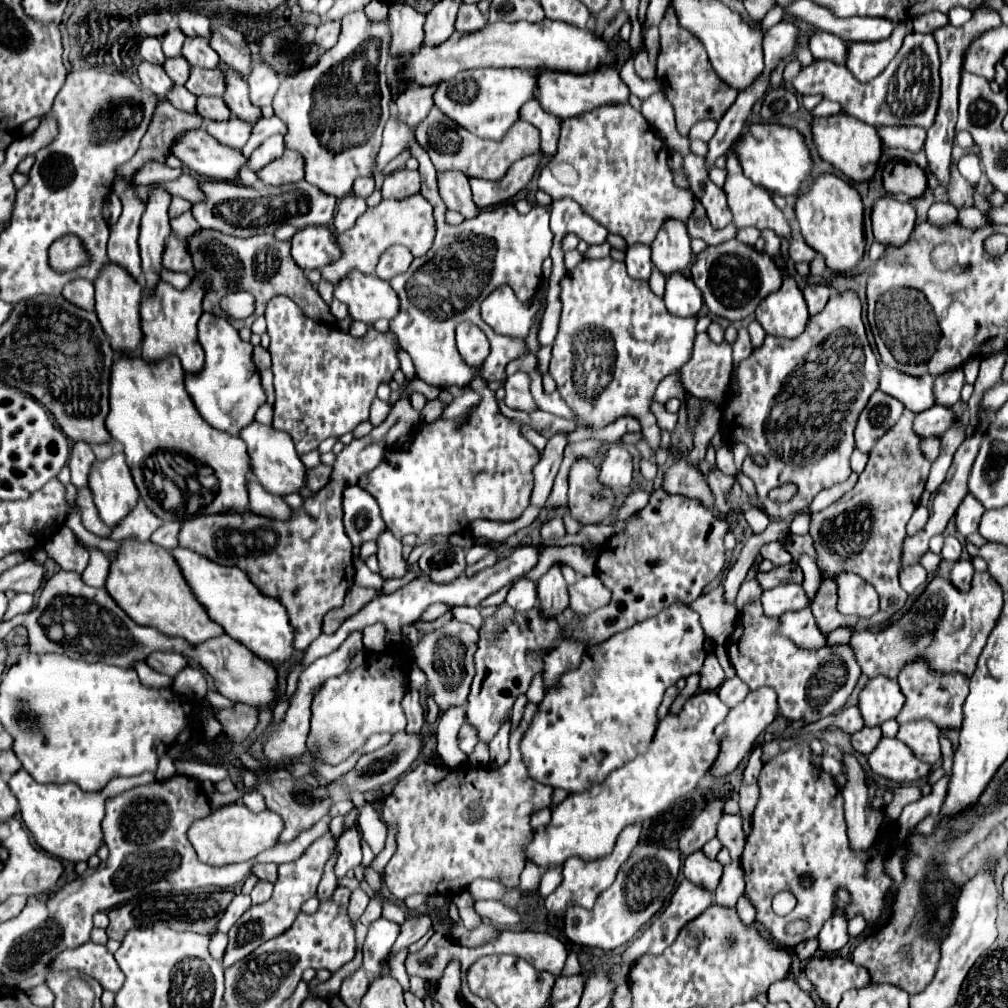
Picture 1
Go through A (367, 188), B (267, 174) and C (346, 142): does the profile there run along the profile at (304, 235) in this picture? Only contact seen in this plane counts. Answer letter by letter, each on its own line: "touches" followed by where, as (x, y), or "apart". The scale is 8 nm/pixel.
A: apart
B: apart
C: apart

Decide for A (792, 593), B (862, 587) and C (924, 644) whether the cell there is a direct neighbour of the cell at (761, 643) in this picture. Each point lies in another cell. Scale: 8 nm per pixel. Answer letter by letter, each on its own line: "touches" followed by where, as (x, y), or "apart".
A: touches (763, 611)
B: apart
C: touches (855, 657)

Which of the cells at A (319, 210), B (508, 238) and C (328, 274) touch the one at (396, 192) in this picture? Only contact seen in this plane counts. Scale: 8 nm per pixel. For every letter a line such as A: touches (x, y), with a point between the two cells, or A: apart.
A: apart
B: touches (420, 180)
C: touches (401, 199)

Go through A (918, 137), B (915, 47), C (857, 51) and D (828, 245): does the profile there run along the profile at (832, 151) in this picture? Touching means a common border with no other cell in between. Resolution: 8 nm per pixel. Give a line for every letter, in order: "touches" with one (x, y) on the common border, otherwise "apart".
A: touches (880, 137)
B: touches (859, 119)
C: apart
D: touches (847, 179)

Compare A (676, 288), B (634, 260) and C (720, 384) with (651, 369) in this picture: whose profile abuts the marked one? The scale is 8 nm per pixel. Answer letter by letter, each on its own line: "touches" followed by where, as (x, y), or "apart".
A: touches (674, 313)
B: touches (631, 276)
C: touches (691, 353)

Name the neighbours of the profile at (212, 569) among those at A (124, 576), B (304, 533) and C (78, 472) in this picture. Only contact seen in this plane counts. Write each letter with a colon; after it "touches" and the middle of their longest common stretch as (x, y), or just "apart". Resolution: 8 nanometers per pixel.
A: touches (195, 594)
B: touches (252, 582)
C: apart

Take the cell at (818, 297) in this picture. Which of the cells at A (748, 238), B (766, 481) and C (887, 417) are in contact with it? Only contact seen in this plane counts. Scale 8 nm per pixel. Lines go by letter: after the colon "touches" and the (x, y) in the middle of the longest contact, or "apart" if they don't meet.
A: apart
B: touches (825, 305)
C: apart

